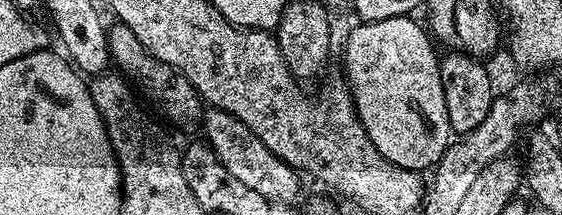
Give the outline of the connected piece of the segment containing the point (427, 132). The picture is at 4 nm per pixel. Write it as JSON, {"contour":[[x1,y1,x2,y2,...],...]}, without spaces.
{"contour":[[409,16,357,24,346,41,344,67,354,108,373,146,394,165,422,173,437,165,443,157,452,140,452,130,448,123,443,84,440,82,439,54,434,51,436,47,429,32,414,20]]}

